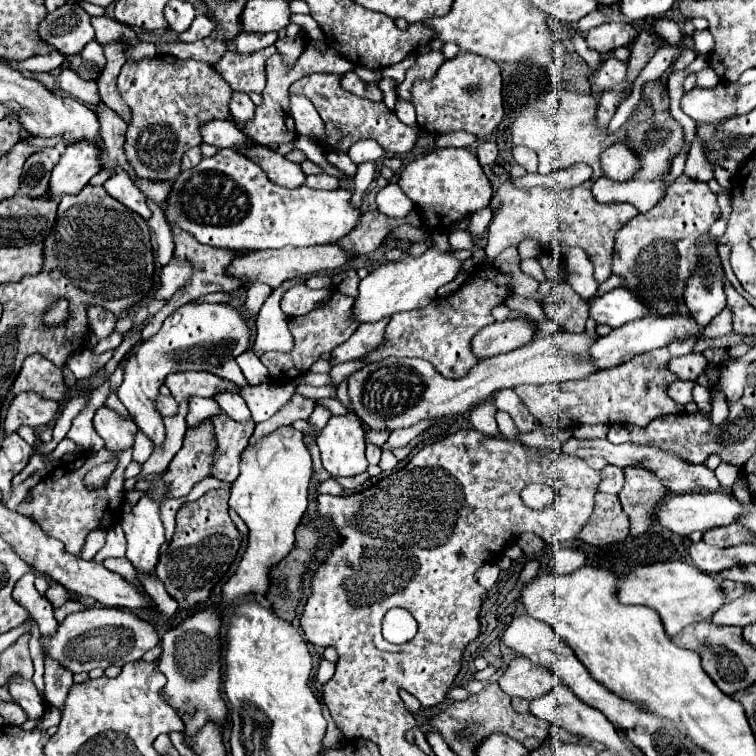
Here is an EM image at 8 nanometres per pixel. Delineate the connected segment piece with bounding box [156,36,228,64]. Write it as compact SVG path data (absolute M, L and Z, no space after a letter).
M212 36L202 38L198 42L186 44L186 42L160 42L156 44L160 54L172 54L176 58L194 58L194 60L202 60L208 64L216 64L222 54L228 50L224 42L214 40Z

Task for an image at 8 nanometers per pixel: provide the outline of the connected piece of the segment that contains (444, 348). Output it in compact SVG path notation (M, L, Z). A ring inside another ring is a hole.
M480 264L472 274L472 280L456 290L452 296L434 298L416 314L398 312L398 316L392 316L384 336L386 346L368 354L368 360L376 362L388 356L414 356L428 360L446 378L466 376L466 372L470 372L470 368L474 368L474 364L478 364L480 360L478 356L472 356L472 338L478 330L494 322L490 310L498 304L504 304L508 292L510 278L498 272L494 266Z

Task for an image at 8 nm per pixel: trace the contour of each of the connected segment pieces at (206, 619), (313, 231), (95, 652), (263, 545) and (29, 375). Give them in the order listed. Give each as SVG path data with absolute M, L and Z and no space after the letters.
M216 610L198 612L184 622L170 628L162 638L160 672L168 678L164 686L166 700L178 708L182 720L186 720L186 734L194 736L202 724L214 720L218 726L226 724L226 704L220 696L220 614Z
M218 150L212 158L202 158L198 166L182 172L168 198L168 208L164 212L168 226L174 224L182 230L190 232L198 242L210 244L216 248L230 248L242 252L268 250L268 248L284 248L284 246L316 246L316 244L332 244L346 234L350 234L358 224L362 212L352 206L352 192L338 190L314 190L308 186L288 190L276 186L258 164L250 158L234 152L234 150Z
M92 606L82 612L68 614L48 638L40 638L44 656L58 660L72 674L90 672L94 668L106 670L108 666L124 666L128 662L140 660L144 652L158 644L158 634L154 624L138 620L134 614L118 608Z
M280 426L260 438L256 444L246 446L240 454L240 474L230 486L230 508L250 528L248 550L236 574L224 584L222 596L234 602L256 592L268 592L268 570L278 564L294 548L294 530L308 508L308 484L312 474L310 450L304 444L302 432L292 426Z
M32 354L24 360L22 370L12 384L14 394L34 390L34 392L38 392L50 400L58 400L58 402L66 400L70 388L72 386L66 384L62 368L54 366L50 360L46 360L44 356L38 356L38 354Z

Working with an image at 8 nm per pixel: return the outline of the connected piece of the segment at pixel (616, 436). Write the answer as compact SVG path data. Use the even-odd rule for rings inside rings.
M610 426L608 440L612 444L624 444L624 442L630 442L630 434L628 434L626 426Z

